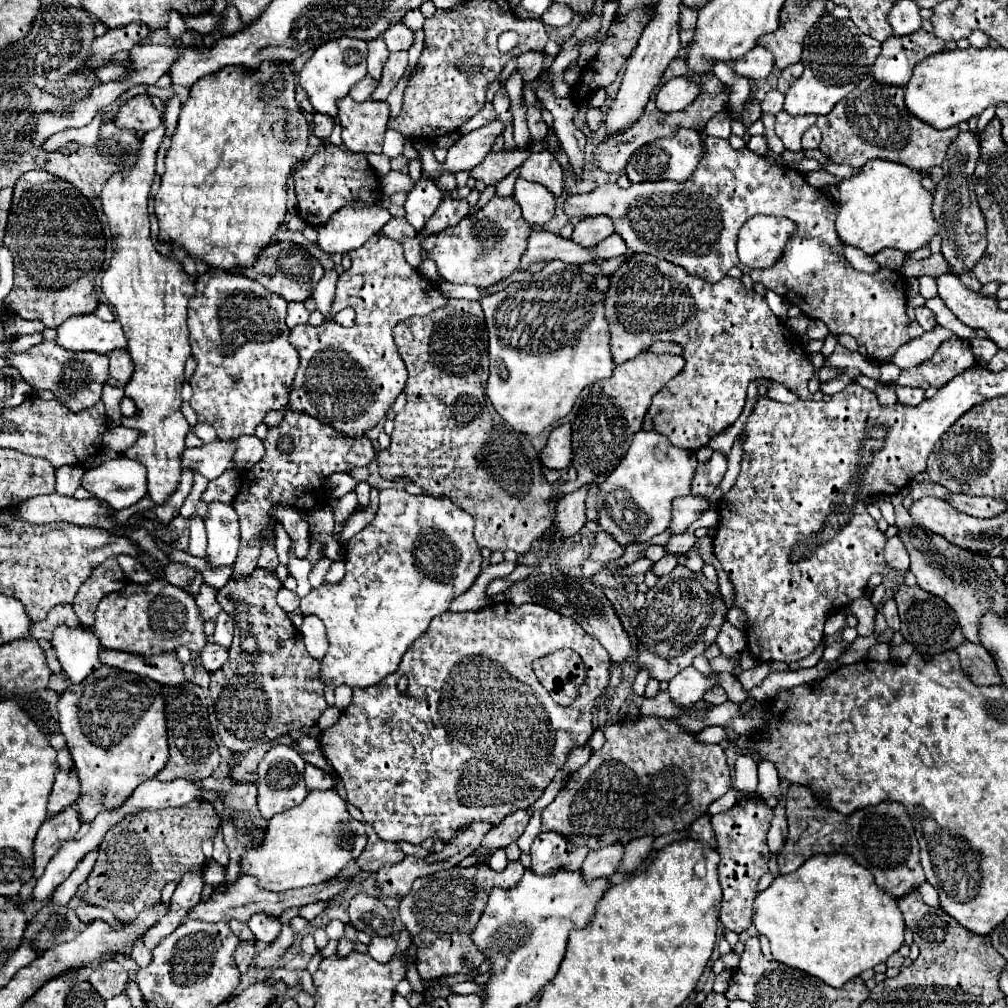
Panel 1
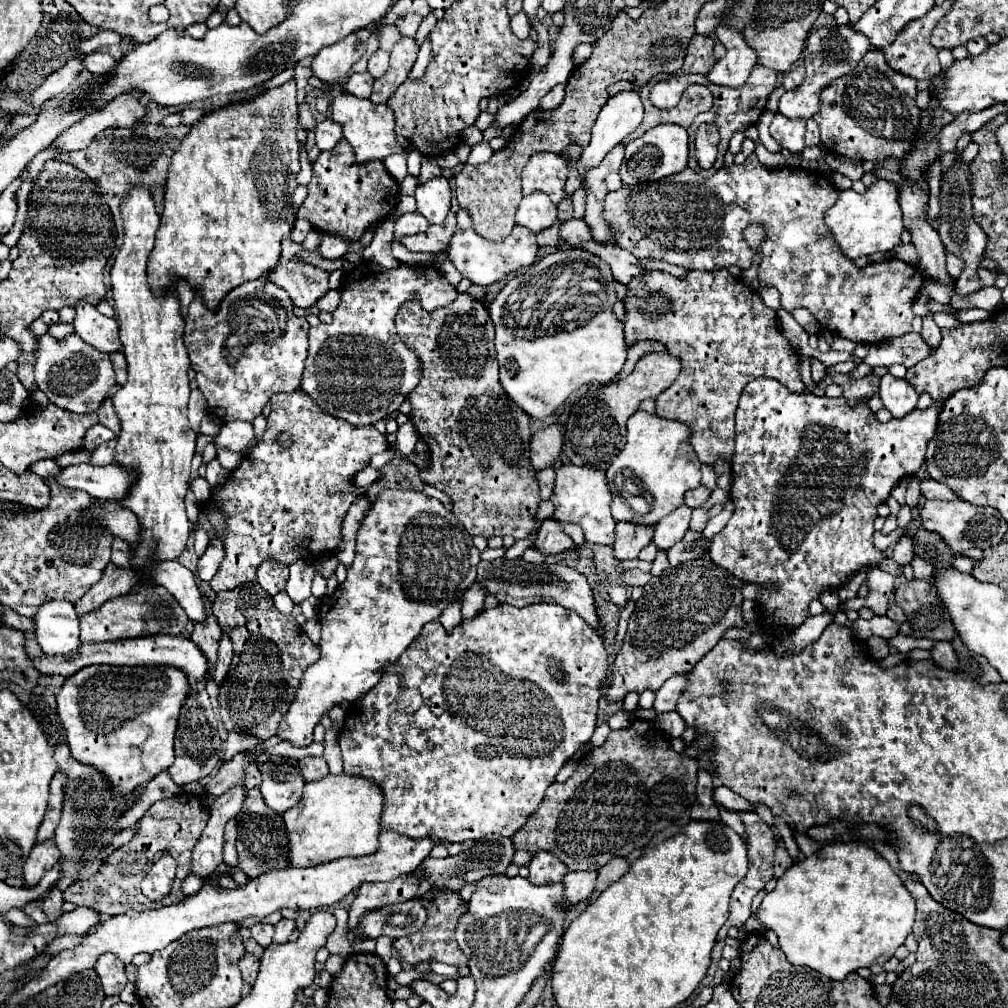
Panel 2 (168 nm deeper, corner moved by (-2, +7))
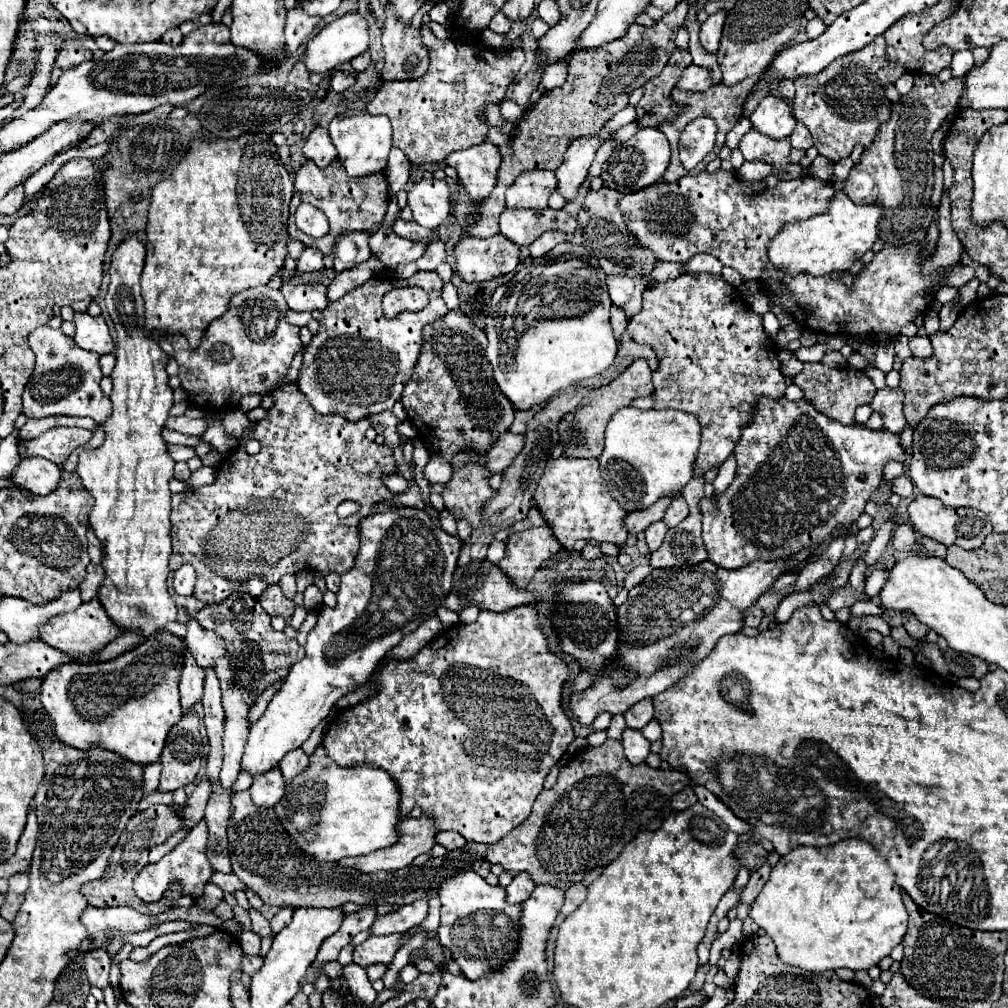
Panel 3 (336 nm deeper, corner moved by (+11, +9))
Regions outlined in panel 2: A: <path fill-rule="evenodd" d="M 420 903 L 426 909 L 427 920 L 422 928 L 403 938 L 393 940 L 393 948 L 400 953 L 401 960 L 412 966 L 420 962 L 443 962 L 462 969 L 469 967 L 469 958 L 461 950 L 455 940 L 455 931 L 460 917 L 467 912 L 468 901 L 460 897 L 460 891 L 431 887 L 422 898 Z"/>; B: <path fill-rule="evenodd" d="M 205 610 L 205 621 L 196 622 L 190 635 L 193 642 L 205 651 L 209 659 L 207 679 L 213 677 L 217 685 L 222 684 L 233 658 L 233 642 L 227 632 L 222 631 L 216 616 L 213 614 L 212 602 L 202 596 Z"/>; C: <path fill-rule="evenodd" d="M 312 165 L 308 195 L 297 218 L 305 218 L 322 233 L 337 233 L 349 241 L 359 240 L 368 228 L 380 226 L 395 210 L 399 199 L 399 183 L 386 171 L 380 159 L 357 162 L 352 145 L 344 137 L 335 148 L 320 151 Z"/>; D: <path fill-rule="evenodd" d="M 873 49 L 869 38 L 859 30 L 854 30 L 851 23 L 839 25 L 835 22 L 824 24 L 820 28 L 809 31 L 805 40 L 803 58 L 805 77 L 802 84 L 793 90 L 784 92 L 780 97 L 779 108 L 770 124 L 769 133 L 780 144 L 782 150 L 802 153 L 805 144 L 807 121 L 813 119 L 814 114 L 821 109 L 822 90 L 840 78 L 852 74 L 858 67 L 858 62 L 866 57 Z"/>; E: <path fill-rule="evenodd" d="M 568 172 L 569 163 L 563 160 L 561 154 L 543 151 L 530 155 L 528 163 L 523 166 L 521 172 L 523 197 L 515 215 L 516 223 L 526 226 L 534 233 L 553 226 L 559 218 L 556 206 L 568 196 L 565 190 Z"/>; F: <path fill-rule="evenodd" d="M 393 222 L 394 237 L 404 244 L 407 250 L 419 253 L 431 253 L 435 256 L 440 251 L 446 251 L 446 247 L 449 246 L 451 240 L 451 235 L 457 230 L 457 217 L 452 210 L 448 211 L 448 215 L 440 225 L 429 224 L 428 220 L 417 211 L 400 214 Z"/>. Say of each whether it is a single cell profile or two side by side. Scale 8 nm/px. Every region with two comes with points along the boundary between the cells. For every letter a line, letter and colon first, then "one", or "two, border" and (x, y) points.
A: one
B: two, border (223, 632), (217, 642), (216, 657), (212, 671), (213, 676)
C: one
D: two, border (777, 112), (779, 111), (787, 117), (803, 117), (807, 120)
E: two, border (523, 196), (539, 189), (556, 205)
F: two, border (429, 224), (421, 232), (397, 238)

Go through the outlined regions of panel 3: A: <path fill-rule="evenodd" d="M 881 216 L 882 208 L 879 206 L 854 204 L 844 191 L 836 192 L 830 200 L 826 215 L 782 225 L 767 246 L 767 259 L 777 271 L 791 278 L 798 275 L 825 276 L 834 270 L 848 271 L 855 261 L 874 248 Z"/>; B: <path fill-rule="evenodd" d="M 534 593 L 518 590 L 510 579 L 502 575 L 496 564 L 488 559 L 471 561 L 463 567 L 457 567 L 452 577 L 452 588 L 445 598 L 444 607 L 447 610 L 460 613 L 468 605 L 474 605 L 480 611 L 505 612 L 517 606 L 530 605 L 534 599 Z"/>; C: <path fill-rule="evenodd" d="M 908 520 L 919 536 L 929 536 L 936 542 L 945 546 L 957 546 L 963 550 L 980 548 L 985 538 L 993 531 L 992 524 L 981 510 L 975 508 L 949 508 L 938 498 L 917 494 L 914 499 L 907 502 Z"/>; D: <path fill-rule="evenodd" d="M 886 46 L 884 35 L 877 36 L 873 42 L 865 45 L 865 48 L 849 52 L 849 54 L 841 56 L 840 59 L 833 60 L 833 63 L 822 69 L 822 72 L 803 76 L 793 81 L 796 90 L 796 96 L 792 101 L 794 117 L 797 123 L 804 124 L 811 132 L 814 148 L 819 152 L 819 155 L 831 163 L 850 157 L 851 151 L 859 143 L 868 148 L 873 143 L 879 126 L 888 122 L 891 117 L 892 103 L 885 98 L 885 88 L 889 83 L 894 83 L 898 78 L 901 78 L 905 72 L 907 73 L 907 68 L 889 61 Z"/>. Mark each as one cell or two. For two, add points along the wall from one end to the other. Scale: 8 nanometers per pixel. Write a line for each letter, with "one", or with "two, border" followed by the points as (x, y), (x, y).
A: one
B: one
C: one
D: one

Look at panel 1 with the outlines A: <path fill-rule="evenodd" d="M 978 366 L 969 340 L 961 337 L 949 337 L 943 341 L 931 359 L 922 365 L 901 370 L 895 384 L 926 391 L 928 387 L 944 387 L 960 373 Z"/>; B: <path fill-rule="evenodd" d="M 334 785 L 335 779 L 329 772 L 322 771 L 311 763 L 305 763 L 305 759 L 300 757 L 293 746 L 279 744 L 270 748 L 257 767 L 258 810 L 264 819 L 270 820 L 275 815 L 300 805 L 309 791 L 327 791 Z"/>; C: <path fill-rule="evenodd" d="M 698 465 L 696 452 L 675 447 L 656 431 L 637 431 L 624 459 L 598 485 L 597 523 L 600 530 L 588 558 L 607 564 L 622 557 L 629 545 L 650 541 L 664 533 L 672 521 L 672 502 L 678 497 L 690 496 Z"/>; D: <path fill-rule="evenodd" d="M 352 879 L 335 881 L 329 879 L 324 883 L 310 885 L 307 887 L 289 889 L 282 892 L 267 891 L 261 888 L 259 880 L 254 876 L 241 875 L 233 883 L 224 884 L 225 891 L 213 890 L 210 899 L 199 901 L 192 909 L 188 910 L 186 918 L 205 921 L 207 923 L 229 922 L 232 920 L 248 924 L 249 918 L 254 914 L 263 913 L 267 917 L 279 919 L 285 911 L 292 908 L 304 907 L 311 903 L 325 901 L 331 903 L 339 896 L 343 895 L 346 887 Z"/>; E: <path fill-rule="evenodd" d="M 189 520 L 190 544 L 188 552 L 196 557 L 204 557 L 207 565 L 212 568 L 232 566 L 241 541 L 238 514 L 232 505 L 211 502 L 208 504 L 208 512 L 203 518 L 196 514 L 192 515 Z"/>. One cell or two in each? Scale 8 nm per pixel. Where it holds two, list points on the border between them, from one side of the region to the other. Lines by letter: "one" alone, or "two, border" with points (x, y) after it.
A: one
B: two, border (305, 763), (303, 780), (308, 792)
C: two, border (600, 529), (609, 532), (625, 547)
D: one
E: two, border (203, 518), (206, 534), (205, 558)

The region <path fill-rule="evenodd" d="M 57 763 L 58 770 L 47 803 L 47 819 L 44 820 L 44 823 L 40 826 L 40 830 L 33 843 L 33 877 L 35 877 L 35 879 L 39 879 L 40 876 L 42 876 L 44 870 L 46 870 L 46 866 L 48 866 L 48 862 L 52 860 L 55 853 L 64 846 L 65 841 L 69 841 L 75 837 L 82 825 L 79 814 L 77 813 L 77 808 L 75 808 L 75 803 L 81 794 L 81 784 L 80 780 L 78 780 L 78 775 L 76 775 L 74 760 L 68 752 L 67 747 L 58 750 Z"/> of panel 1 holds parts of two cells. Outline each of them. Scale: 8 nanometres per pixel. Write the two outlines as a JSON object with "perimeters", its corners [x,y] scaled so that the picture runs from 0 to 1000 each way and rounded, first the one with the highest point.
{"perimeters":[[[[66,741],[58,744],[57,757],[58,764],[47,797],[47,812],[55,811],[63,803],[74,800],[80,788],[79,774]]],[[[69,800],[55,811],[44,813],[33,836],[33,870],[35,872],[42,869],[48,855],[63,839],[64,834],[74,830],[80,818],[74,800]]]]}

